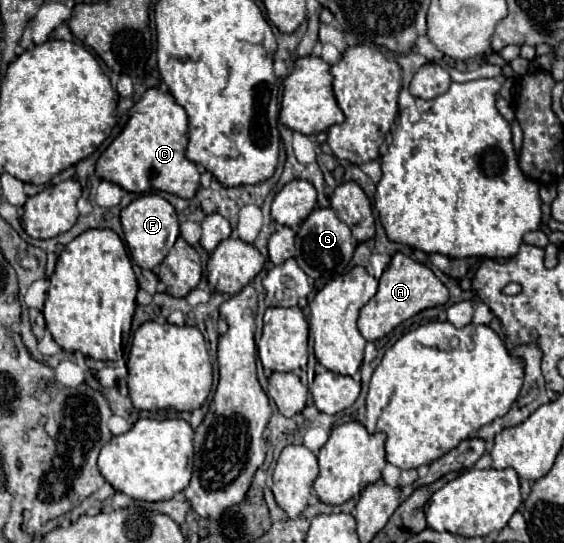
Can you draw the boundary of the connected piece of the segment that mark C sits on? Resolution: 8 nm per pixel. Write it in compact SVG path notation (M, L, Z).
M157 88L147 90L129 110L129 122L123 132L107 146L97 160L97 176L121 186L127 192L169 192L179 198L193 198L199 188L199 168L185 158L187 114L175 104L173 96Z

